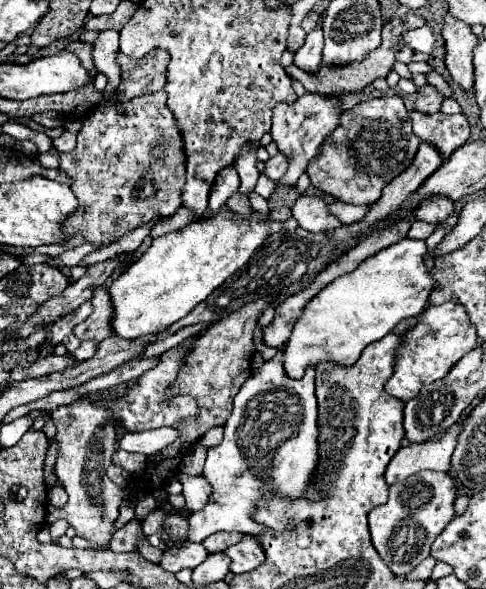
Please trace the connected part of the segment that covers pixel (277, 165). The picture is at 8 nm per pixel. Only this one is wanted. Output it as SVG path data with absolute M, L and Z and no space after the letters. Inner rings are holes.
M281 152L273 158L267 160L267 168L265 168L265 174L277 182L283 174L285 174L285 168L289 168L289 156L281 156Z

